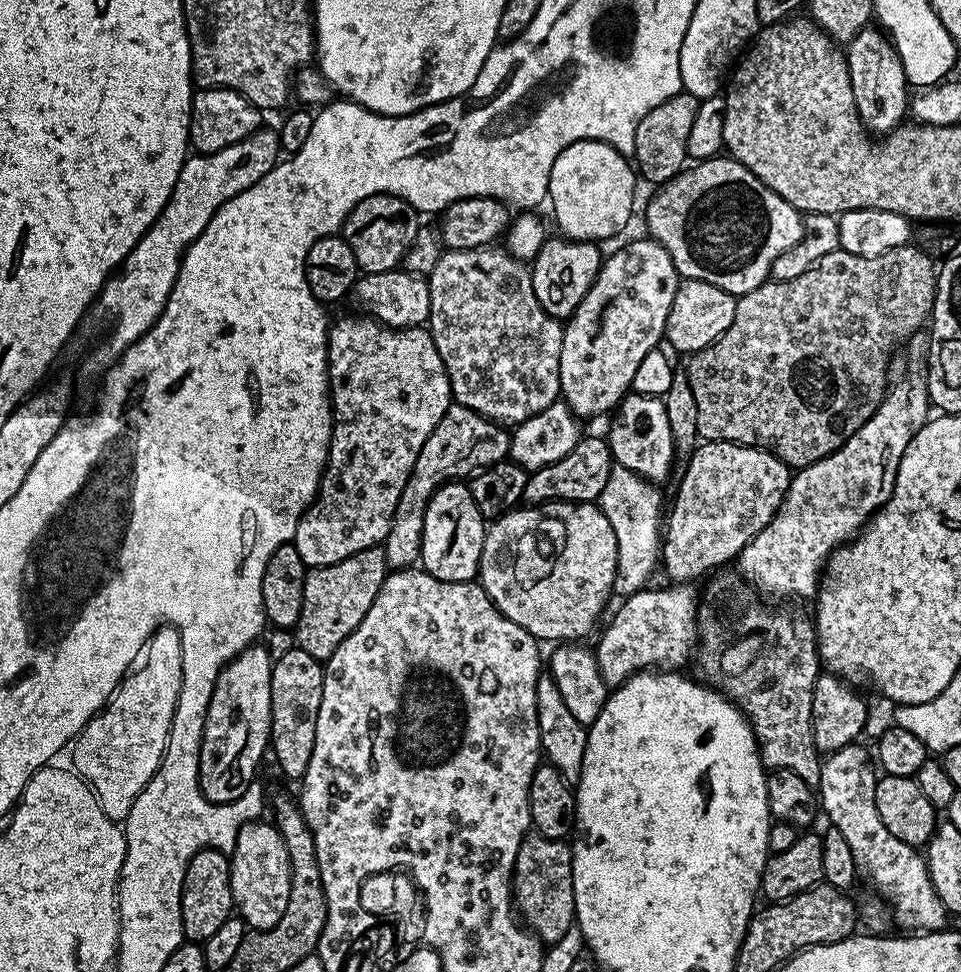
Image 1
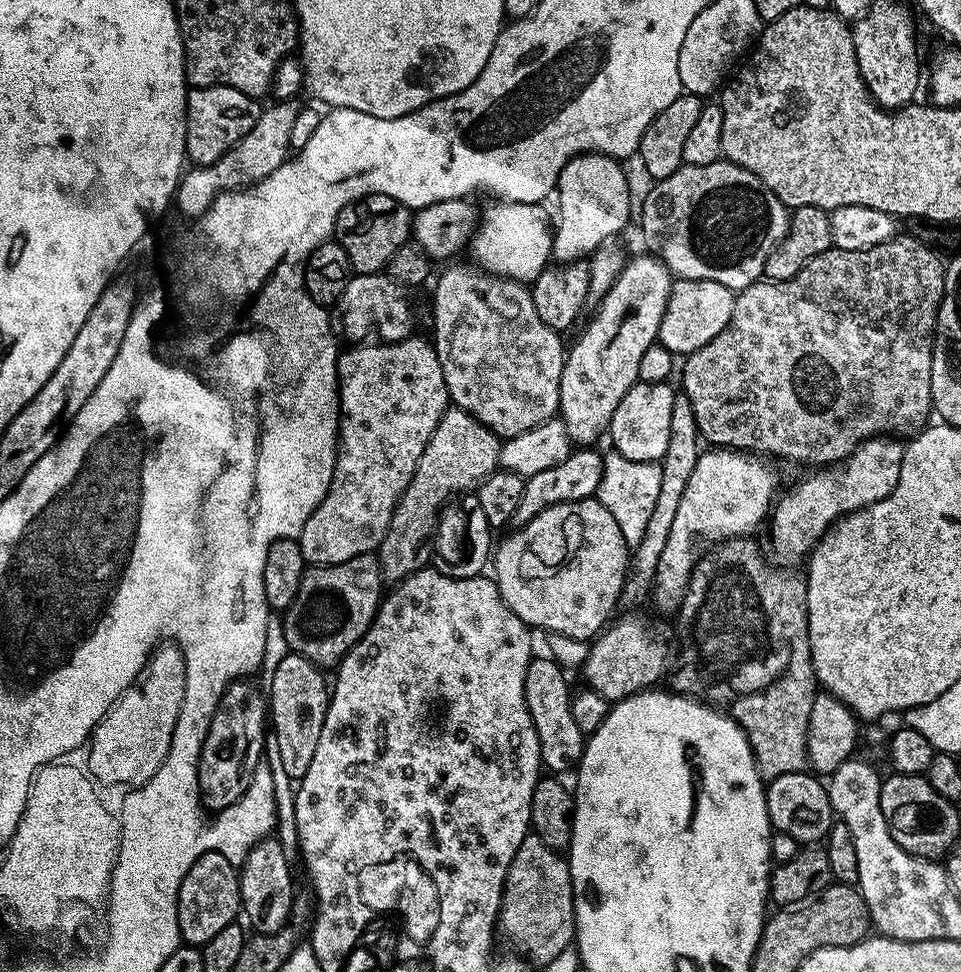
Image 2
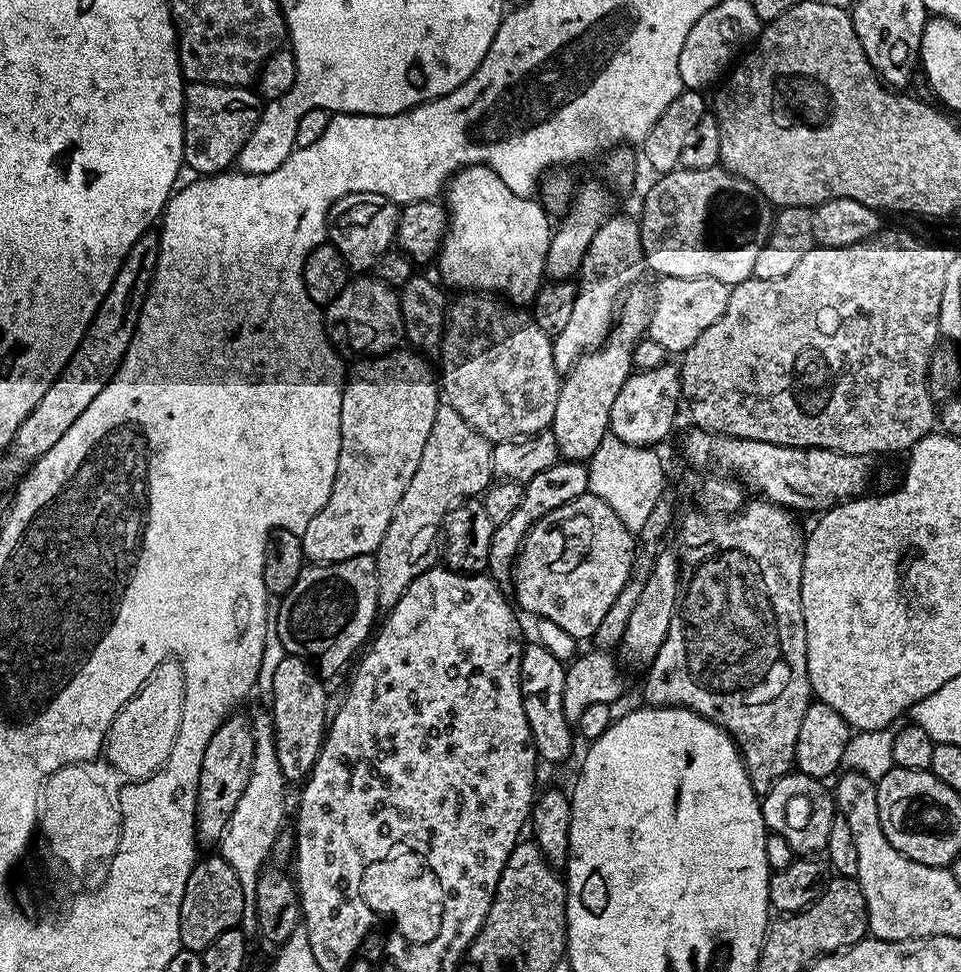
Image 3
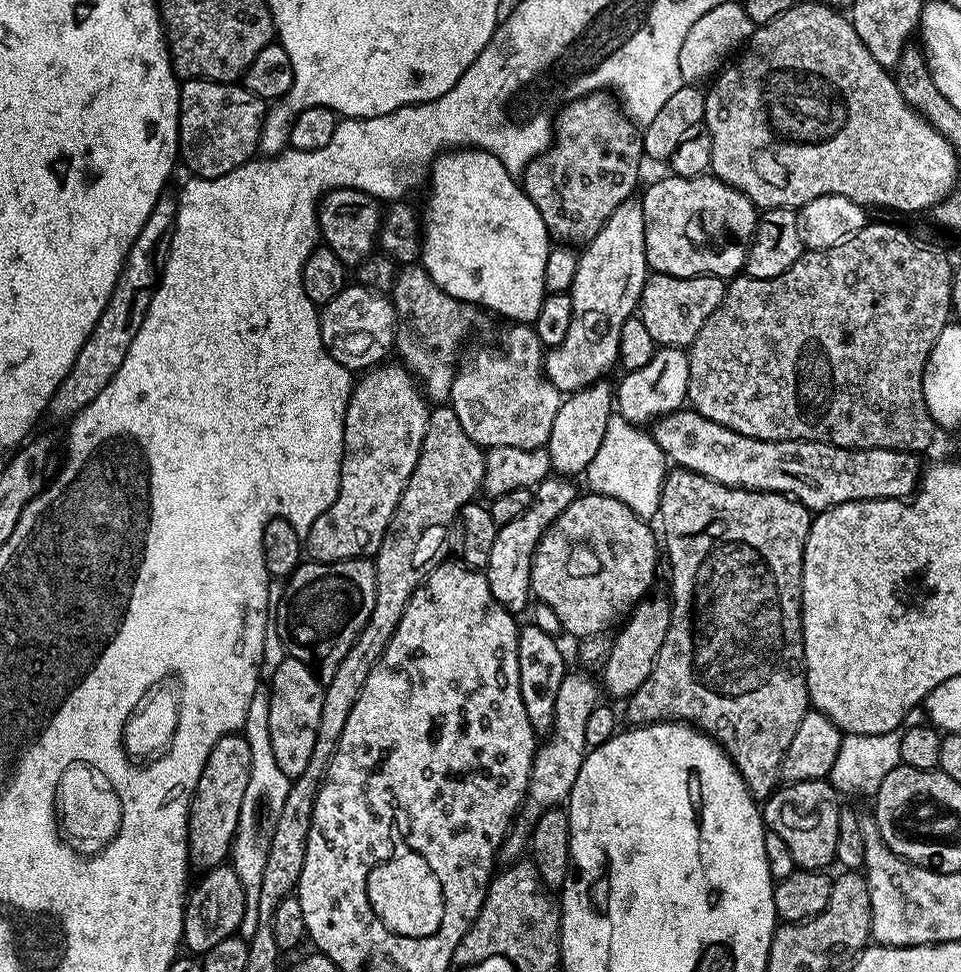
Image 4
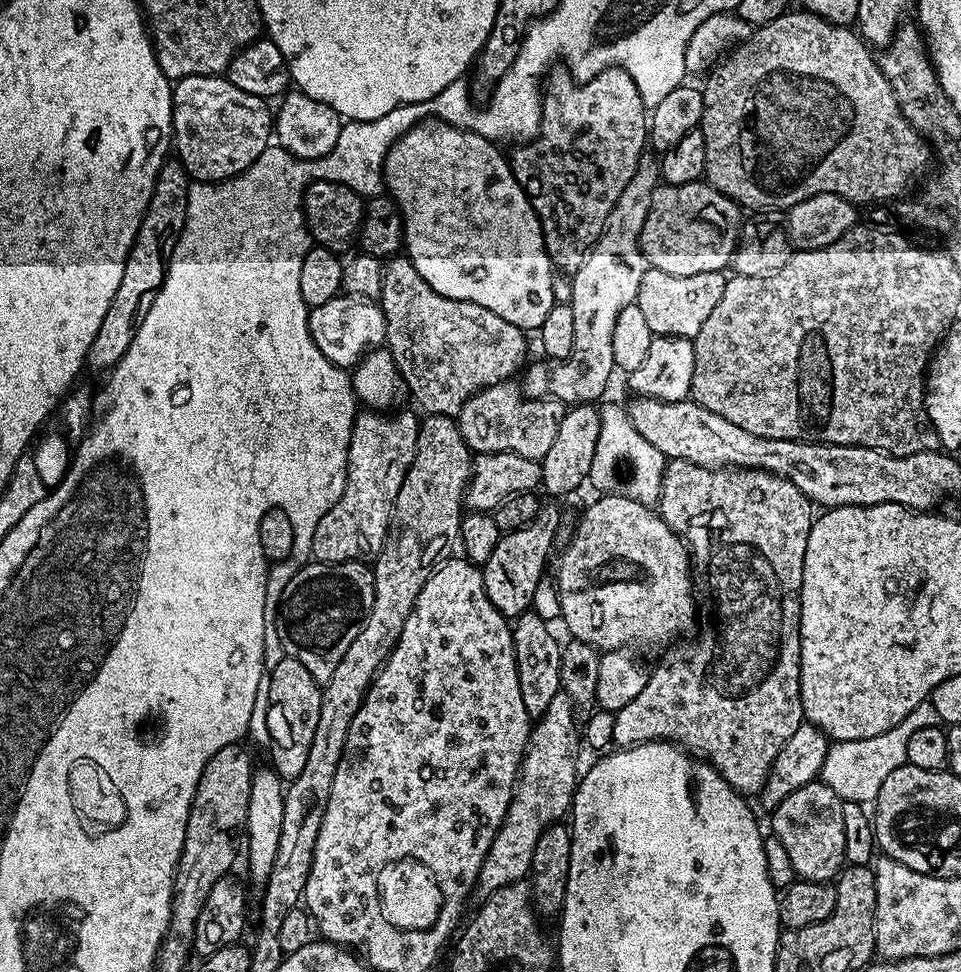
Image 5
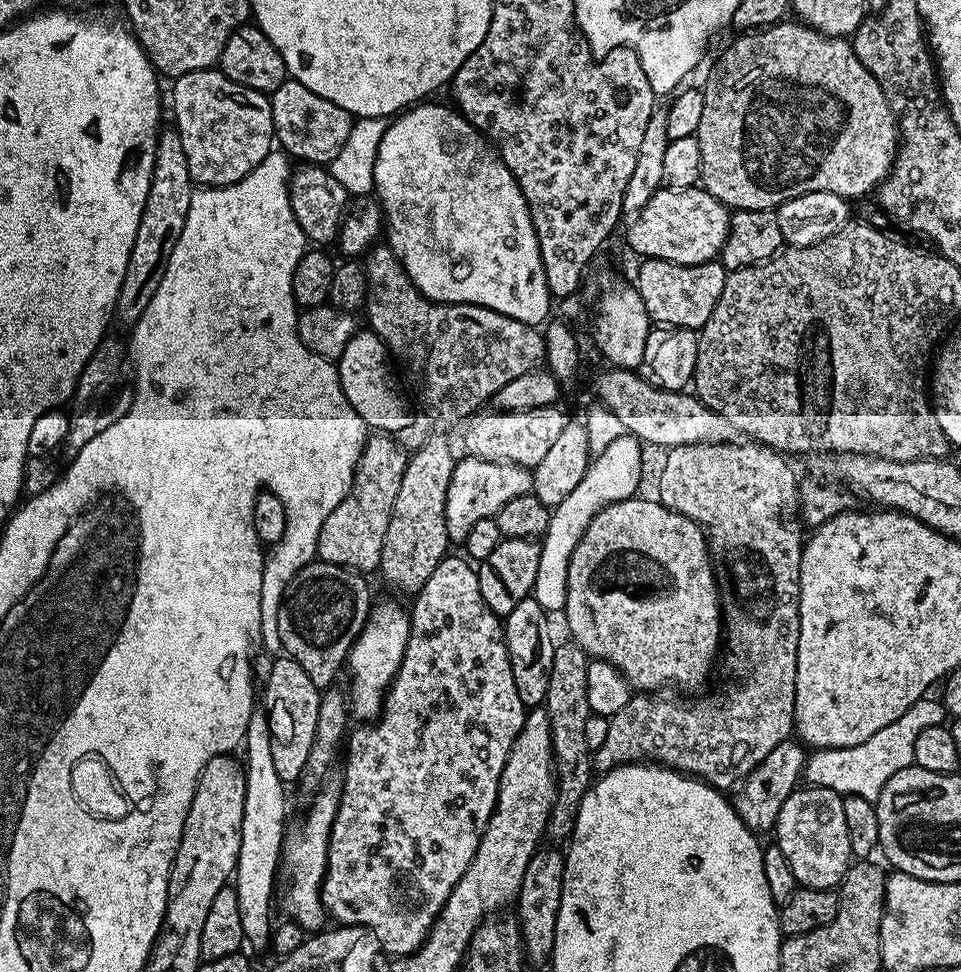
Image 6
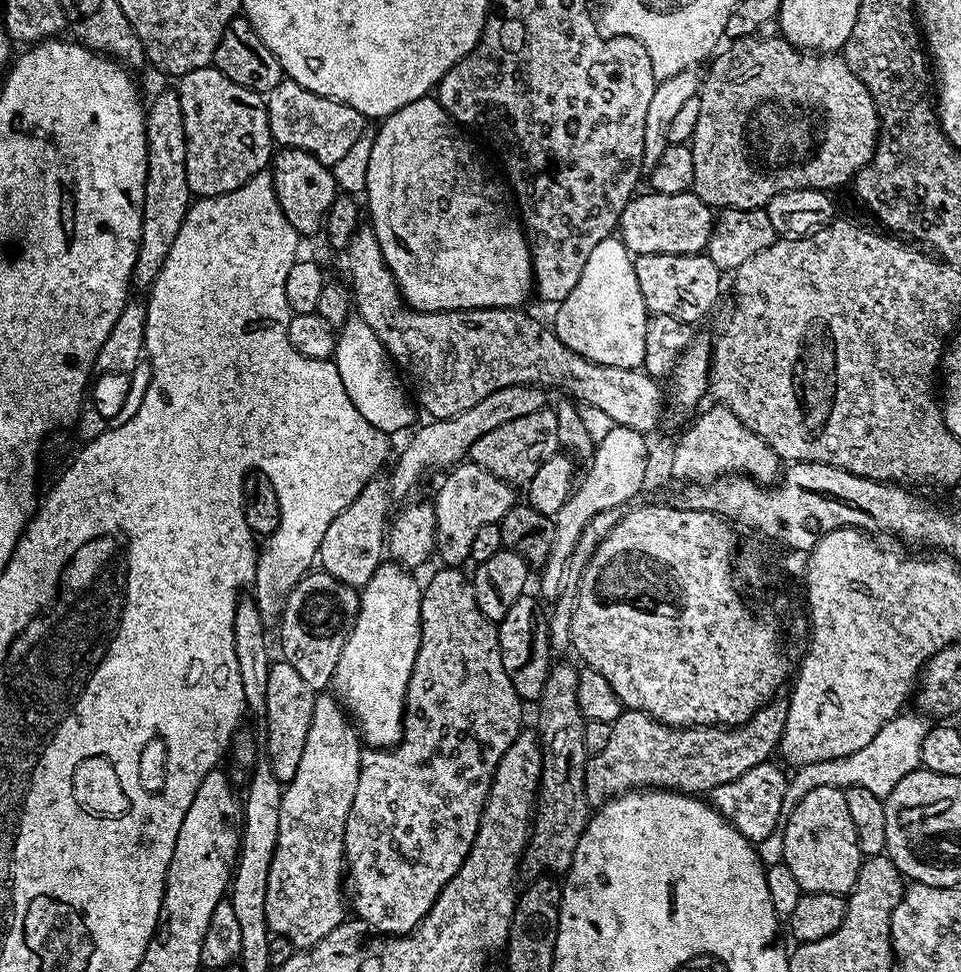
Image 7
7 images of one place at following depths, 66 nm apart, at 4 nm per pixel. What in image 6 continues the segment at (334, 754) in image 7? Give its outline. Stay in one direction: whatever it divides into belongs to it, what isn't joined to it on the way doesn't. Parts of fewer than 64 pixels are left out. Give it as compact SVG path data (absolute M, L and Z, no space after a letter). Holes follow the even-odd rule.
M324 786L311 797L312 805L304 816L297 832L289 831L284 841L282 864L288 868L288 889L284 892L284 908L291 919L305 930L320 930L325 927L326 913L320 897L324 875L328 869L328 843L334 826L336 811L340 805L340 788Z

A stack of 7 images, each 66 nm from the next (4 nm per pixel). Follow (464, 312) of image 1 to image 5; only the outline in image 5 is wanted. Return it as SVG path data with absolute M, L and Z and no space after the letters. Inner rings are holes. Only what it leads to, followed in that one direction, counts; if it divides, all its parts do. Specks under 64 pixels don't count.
M511 379L502 380L473 394L460 411L460 433L473 453L509 452L541 461L554 443L554 434L558 434L566 405L561 400L530 400L524 395L521 385L514 383Z

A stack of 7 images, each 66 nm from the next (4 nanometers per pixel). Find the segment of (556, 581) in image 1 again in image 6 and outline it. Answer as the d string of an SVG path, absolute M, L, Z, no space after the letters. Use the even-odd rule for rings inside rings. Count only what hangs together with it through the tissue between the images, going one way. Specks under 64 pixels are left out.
M633 498L617 504L606 506L590 522L583 538L578 542L574 554L570 558L568 571L568 589L566 590L566 606L562 613L568 619L568 628L572 631L571 639L582 646L589 657L610 662L628 679L633 689L640 694L656 694L669 684L672 688L681 688L684 692L692 692L700 688L708 680L708 671L716 660L716 647L722 644L722 613L720 610L720 594L716 583L716 573L712 557L708 551L708 538L703 528L695 520L682 514L672 512L660 503L659 499L640 500Z

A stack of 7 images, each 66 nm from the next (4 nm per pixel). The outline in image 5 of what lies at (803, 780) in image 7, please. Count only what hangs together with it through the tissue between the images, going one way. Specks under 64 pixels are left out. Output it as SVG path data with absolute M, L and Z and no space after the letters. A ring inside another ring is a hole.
M930 702L919 704L898 726L886 730L886 734L874 734L874 738L858 738L857 740L838 740L829 743L826 762L822 762L822 770L818 777L819 783L830 786L838 794L840 800L858 802L865 806L875 805L878 790L882 790L882 782L894 774L903 764L908 763L906 746L910 737L917 730L926 726L937 726L941 723L938 710Z

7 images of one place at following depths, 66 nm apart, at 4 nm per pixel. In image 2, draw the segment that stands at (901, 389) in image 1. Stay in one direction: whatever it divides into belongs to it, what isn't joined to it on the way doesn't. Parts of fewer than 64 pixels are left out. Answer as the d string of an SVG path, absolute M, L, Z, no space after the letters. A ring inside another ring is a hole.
M877 434L871 440L864 440L851 454L831 465L830 470L813 471L816 472L813 476L806 477L775 501L770 524L772 520L772 552L780 559L777 561L803 561L841 516L890 495L898 482L904 457L904 444L896 440L899 439L888 434Z

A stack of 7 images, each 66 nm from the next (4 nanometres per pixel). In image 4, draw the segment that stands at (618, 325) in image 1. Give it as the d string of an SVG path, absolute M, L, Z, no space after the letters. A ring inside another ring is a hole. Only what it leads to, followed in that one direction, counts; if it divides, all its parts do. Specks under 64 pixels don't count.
M597 382L577 392L565 395L560 401L560 409L554 417L554 426L546 445L552 463L552 472L576 478L584 474L606 431L606 424L614 413L614 388L608 382Z

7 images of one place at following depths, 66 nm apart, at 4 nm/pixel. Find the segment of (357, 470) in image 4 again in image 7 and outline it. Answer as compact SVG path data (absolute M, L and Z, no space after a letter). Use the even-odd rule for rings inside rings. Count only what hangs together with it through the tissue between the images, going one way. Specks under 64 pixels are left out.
M380 479L369 480L365 488L354 498L354 502L350 502L350 506L346 506L346 510L342 510L338 518L329 520L324 525L326 534L322 537L319 567L338 578L338 582L346 582L357 590L363 589L364 584L370 582L374 570L378 570L386 556L386 529L390 524L390 484L387 479Z

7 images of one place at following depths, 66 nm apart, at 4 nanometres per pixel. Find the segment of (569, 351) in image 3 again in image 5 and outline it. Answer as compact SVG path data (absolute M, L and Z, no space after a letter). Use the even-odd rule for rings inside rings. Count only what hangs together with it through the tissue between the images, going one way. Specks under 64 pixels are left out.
M651 155L640 157L630 182L626 182L626 190L622 190L618 202L614 202L614 210L610 210L610 218L606 218L602 234L584 253L582 266L571 273L574 344L569 356L565 360L551 361L548 376L540 376L540 368L536 364L529 363L523 369L522 391L530 400L561 400L566 406L595 405L604 396L602 394L608 388L612 372L617 371L612 345L614 326L618 322L618 314L622 314L626 306L635 304L638 282L642 282L642 274L650 267L640 248L640 235L658 187L658 160Z

